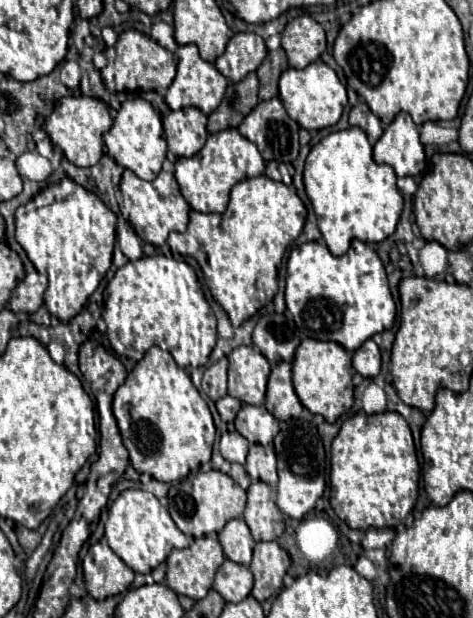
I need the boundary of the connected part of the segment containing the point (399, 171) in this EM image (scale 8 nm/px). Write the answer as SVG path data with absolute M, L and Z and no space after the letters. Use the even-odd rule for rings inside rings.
M398 113L374 145L374 161L390 165L398 177L418 177L426 167L418 127L408 113Z

